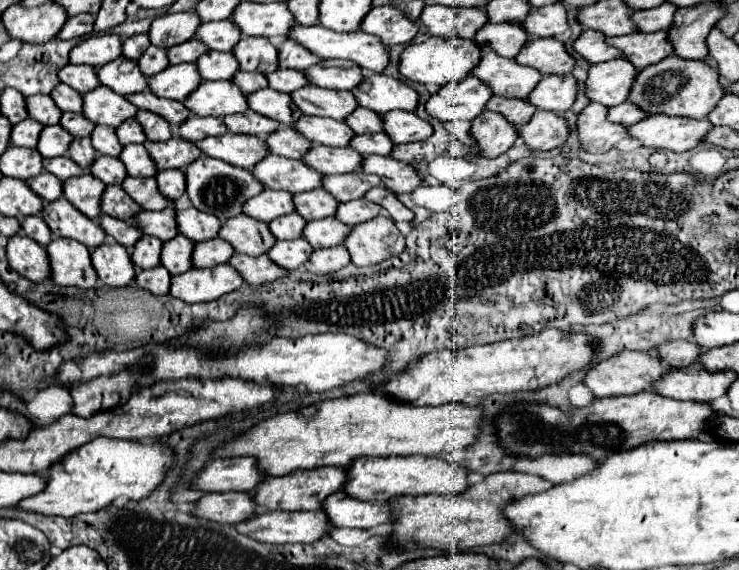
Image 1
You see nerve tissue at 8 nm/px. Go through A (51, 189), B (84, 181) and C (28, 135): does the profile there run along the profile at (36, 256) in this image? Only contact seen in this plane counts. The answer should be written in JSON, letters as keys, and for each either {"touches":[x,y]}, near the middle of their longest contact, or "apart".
{"A":"apart","B":"apart","C":"apart"}

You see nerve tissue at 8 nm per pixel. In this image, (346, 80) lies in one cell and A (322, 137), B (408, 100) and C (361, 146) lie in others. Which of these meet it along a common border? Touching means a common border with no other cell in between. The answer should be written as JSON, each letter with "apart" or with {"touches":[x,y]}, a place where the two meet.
{"A":"apart","B":{"touches":[359,83]},"C":"apart"}

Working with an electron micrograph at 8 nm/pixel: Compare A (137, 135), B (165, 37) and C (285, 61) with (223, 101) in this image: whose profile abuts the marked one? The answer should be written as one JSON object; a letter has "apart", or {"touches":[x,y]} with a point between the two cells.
{"A":"apart","B":"apart","C":"apart"}

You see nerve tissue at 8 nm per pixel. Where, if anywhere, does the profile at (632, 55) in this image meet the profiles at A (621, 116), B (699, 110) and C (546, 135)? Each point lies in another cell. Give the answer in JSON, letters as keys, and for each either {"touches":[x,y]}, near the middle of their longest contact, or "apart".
{"A":"apart","B":{"touches":[655,62]},"C":"apart"}

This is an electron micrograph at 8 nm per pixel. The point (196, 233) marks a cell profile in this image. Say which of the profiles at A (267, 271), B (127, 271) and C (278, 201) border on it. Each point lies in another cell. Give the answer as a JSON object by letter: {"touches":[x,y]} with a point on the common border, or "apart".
{"A":"apart","B":"apart","C":"apart"}

